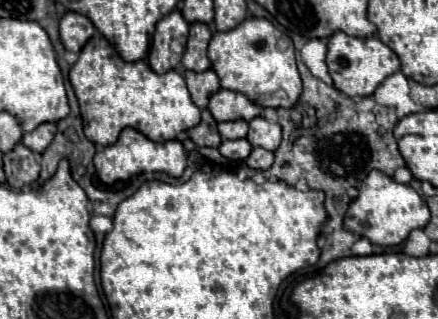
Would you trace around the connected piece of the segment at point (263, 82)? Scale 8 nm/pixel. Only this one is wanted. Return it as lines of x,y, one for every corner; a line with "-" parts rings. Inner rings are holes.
249,17
231,31
217,31
209,43
209,59
223,89
245,93
263,107
289,109
301,95
301,77
295,65
293,41
267,19

